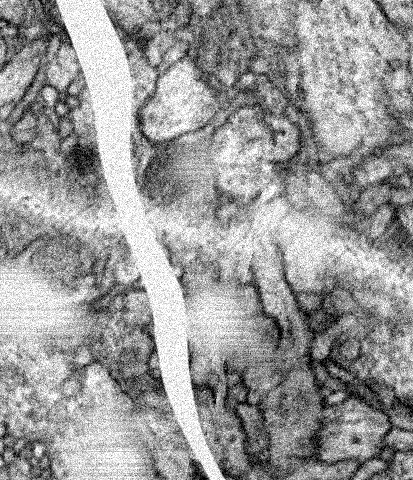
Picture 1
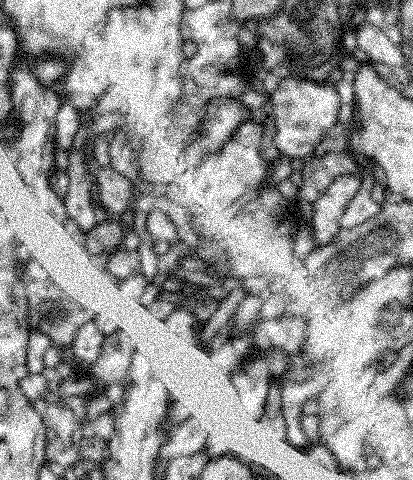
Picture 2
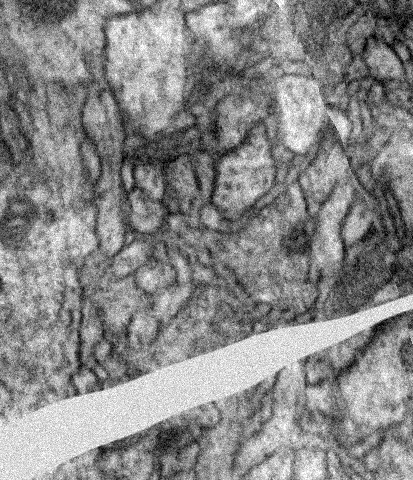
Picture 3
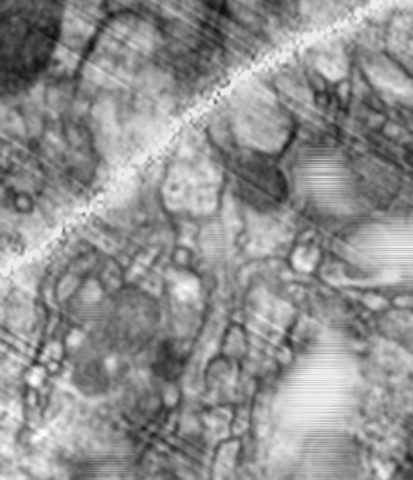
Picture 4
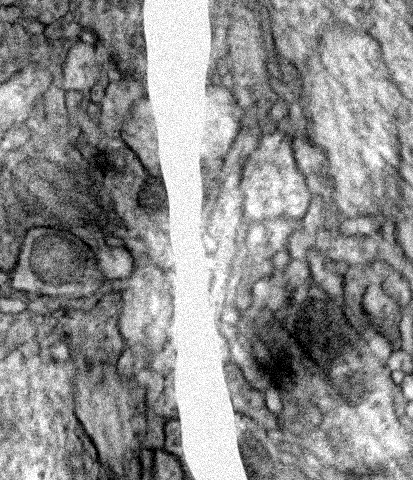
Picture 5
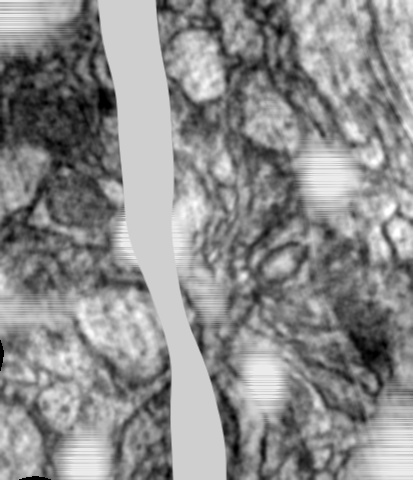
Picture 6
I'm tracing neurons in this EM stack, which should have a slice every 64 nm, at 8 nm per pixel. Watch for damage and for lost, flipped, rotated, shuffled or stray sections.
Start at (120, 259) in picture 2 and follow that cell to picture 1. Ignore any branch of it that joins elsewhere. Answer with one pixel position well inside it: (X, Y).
(400, 197)

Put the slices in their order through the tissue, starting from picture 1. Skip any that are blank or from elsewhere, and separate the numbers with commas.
1, 4, 5, 6, 3, 2

